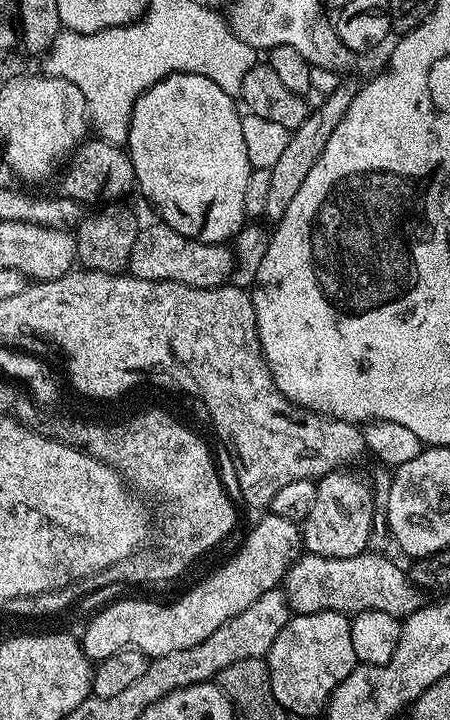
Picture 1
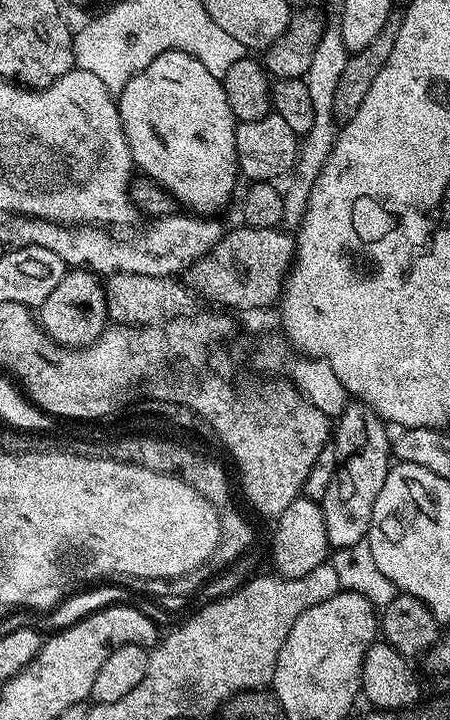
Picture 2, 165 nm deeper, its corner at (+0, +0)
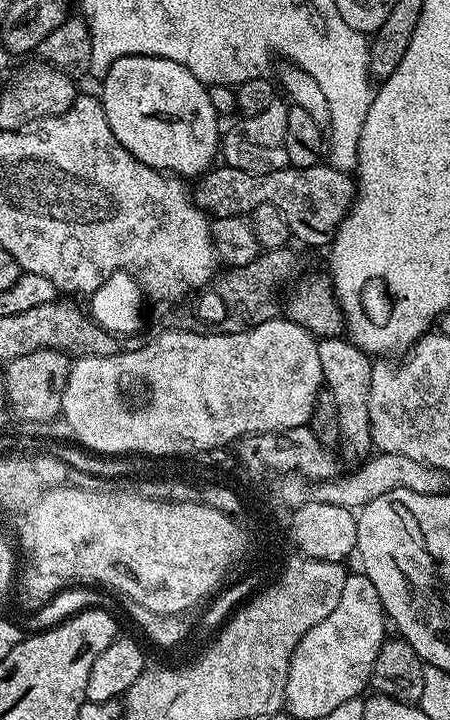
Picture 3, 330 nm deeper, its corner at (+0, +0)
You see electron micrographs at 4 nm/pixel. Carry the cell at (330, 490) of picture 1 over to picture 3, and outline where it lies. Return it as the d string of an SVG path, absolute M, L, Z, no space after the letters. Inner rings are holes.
M326 336L318 343L318 363L322 365L323 387L334 394L334 406L338 406L339 455L344 455L348 460L363 462L373 451L368 409L373 357L344 336Z

